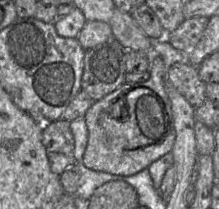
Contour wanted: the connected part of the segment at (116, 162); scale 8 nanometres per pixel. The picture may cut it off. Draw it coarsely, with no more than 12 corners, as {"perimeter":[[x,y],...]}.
{"perimeter":[[166,66],[84,116],[82,164],[132,176],[172,151]]}

